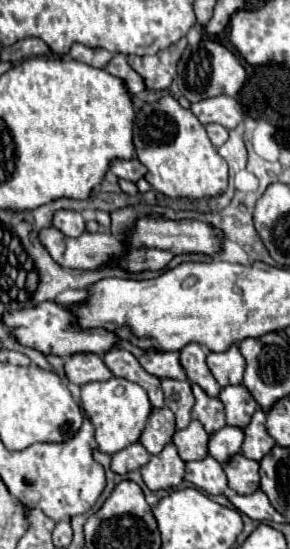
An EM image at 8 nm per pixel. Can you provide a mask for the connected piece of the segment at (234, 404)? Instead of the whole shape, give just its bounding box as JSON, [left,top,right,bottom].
[219,385,257,429]

